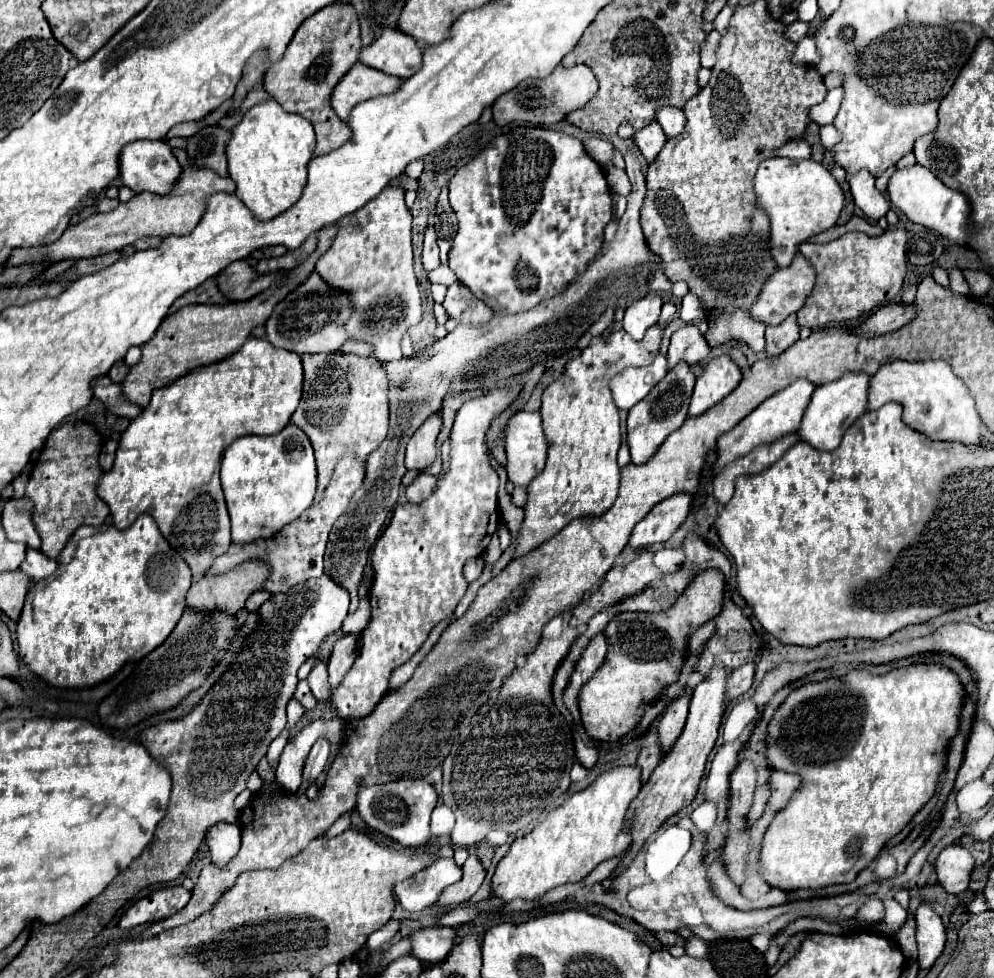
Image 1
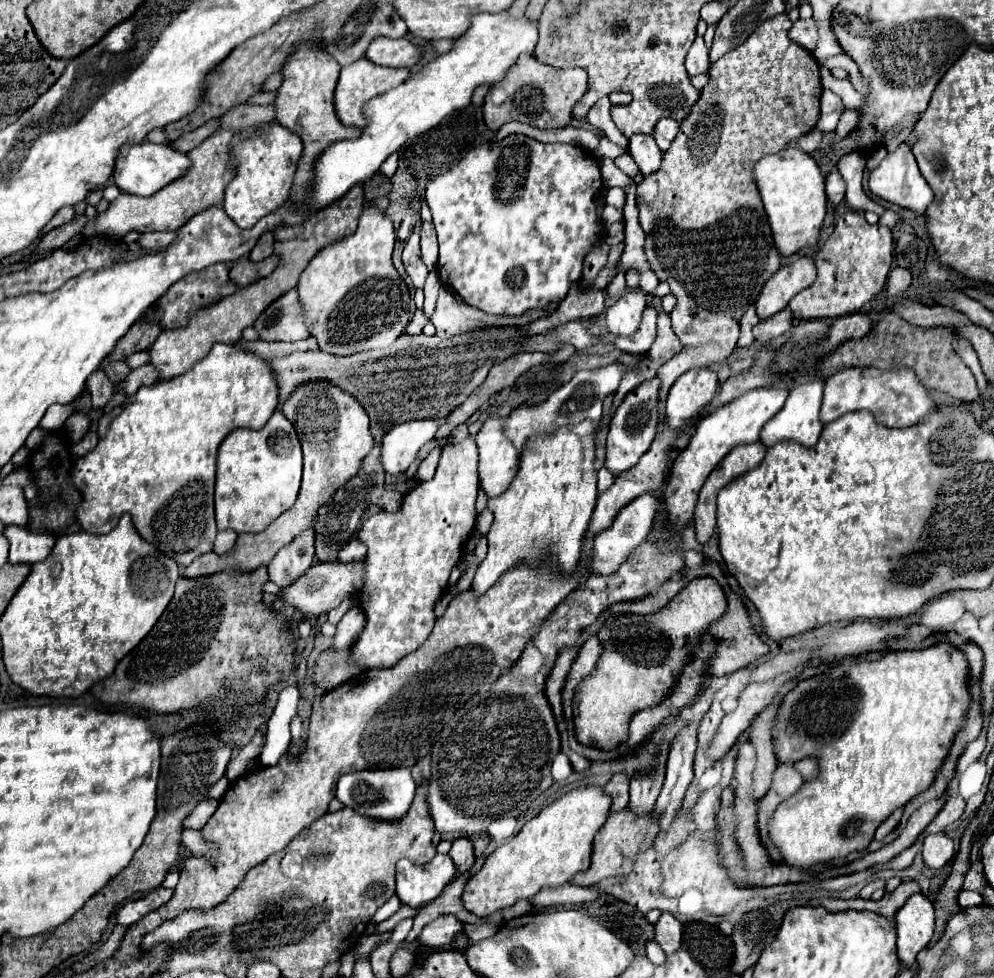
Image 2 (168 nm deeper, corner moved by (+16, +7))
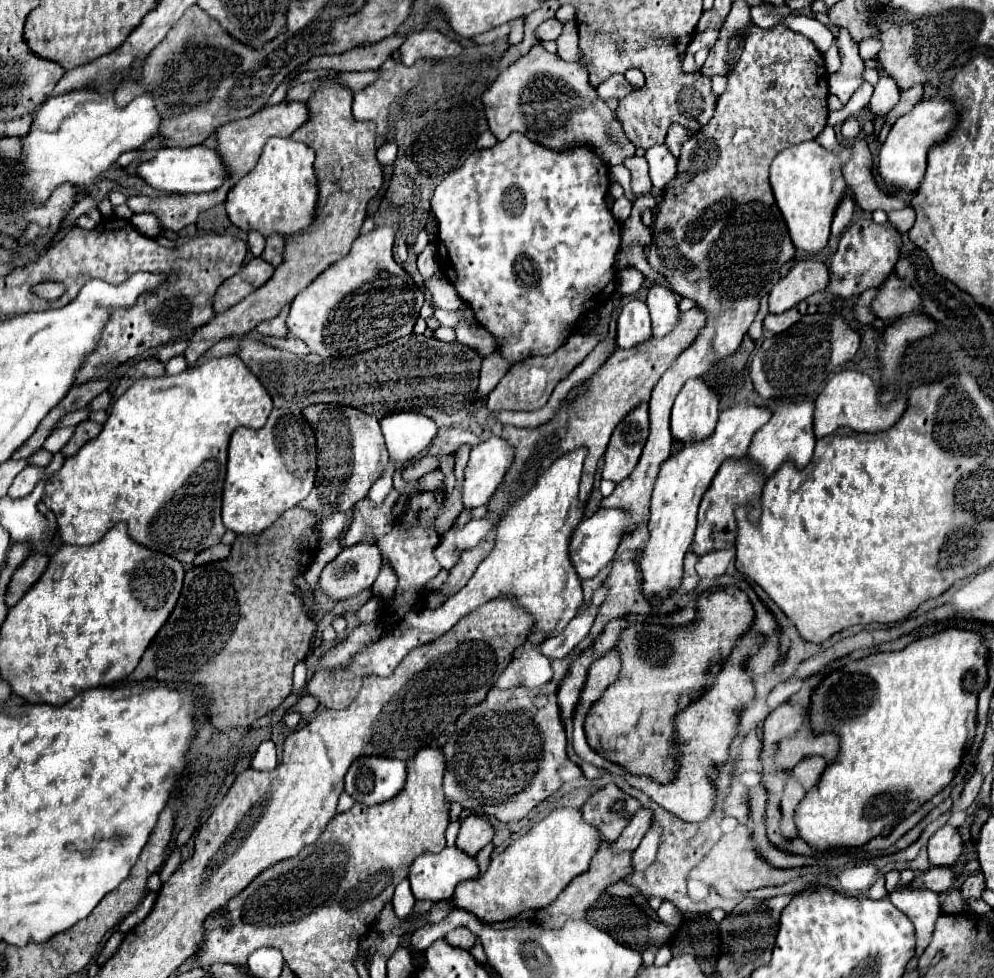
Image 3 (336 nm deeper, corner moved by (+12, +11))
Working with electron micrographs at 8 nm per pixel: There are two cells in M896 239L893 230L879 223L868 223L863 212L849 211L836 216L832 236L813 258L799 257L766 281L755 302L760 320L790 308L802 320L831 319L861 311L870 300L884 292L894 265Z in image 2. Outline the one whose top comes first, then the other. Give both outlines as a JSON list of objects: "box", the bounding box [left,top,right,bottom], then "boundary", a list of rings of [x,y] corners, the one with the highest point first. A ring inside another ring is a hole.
[{"box":[788,211,896,320],"boundary":[[[849,211],[836,216],[832,236],[813,257],[817,276],[812,286],[797,293],[788,308],[802,320],[831,319],[861,311],[870,300],[884,292],[894,265],[896,239],[893,230],[868,223],[863,212]]]},{"box":[755,256,816,320],"boundary":[[[807,256],[797,258],[790,265],[780,266],[772,278],[766,281],[755,302],[760,320],[768,319],[786,308],[797,293],[814,284],[816,276],[814,260]]]}]

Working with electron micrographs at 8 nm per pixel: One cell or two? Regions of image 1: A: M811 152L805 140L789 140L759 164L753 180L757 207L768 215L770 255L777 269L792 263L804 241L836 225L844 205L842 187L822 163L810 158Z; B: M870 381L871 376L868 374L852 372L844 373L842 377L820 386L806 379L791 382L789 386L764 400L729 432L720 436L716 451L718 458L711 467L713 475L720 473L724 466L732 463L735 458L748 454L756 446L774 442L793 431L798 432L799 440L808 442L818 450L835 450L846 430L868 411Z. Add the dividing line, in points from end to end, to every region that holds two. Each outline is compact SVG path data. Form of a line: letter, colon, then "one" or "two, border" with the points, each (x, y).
A: two, border (774, 154), (796, 159), (809, 158)
B: two, border (816, 386), (811, 393), (797, 430)

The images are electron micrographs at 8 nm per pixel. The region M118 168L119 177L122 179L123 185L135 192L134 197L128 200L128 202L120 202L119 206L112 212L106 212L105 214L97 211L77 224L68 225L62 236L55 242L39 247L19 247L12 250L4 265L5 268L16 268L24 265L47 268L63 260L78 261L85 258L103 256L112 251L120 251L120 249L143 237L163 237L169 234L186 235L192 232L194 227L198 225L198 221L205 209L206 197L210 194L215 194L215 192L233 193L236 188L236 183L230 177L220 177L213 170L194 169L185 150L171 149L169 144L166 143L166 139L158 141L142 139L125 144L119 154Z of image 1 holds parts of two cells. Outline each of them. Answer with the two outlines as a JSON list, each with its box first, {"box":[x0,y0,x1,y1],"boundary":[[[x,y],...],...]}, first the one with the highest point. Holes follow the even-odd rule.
[{"box":[118,139,183,194],"boundary":[[[142,139],[125,144],[119,154],[118,168],[123,185],[133,190],[135,194],[142,192],[169,194],[183,172],[166,139],[158,141]]]},{"box":[5,148,236,268],"boundary":[[[172,148],[172,152],[183,168],[179,180],[169,194],[160,195],[152,192],[135,194],[128,202],[120,202],[112,212],[96,213],[84,218],[77,224],[66,227],[64,233],[55,242],[39,247],[19,247],[12,250],[5,268],[16,268],[24,265],[51,267],[63,260],[81,260],[103,256],[112,251],[120,251],[143,237],[183,236],[192,232],[205,209],[205,199],[215,192],[233,193],[236,183],[230,177],[220,177],[213,170],[194,169],[184,149]]]}]

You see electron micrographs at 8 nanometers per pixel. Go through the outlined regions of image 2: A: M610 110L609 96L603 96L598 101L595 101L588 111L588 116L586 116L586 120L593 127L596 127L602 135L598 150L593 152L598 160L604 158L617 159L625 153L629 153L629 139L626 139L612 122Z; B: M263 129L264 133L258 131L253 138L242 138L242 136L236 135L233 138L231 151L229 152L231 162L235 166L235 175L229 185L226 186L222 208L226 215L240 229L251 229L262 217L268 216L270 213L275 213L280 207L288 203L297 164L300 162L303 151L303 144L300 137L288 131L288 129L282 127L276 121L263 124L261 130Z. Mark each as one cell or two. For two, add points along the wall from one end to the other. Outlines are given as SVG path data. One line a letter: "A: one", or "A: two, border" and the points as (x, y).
A: two, border (602, 137), (611, 139), (618, 145), (627, 148)
B: one

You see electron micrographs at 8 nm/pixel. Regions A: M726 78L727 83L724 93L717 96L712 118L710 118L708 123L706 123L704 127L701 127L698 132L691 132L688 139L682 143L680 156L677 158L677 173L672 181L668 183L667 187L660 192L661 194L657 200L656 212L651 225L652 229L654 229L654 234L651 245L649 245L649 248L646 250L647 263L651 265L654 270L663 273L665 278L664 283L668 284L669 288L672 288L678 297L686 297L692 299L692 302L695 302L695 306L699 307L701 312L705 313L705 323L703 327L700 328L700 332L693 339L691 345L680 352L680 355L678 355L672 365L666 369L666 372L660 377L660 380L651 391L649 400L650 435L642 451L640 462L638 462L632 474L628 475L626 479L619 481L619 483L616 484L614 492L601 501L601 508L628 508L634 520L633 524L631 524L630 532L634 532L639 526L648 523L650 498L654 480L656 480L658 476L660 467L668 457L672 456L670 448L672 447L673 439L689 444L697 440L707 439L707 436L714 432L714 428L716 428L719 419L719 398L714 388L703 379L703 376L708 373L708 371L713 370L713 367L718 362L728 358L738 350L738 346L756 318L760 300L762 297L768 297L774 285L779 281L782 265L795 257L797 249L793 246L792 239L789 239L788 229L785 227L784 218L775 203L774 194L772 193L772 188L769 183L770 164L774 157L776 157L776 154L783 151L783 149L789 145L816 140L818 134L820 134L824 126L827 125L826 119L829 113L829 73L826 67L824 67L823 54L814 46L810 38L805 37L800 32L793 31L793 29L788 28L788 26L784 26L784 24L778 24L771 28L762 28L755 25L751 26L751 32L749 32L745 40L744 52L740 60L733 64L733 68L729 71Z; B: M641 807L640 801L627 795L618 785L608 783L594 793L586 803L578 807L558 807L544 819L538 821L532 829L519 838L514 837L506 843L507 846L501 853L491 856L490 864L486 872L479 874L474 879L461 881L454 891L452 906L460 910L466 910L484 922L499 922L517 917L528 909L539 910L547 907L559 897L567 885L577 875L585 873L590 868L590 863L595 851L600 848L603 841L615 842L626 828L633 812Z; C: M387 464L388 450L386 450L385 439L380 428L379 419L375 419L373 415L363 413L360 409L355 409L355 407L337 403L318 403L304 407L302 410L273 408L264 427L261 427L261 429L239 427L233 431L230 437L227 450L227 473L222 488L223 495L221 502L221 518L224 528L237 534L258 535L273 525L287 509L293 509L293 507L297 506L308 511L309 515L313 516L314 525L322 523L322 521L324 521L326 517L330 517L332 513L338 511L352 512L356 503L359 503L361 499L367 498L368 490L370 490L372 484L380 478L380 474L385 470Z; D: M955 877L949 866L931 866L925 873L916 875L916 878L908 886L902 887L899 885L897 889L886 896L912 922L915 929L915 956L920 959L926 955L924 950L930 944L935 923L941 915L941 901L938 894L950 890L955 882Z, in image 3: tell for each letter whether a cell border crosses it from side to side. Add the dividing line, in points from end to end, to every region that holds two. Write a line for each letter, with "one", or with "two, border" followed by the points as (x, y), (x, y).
A: two, border (702, 377), (690, 378), (679, 389), (673, 400), (669, 421), (670, 434), (673, 438)
B: two, border (581, 809), (582, 817), (599, 831), (602, 839)
C: two, border (301, 410), (302, 416), (314, 435), (316, 469), (313, 486), (299, 505)
D: two, border (907, 886), (927, 888), (938, 893)

